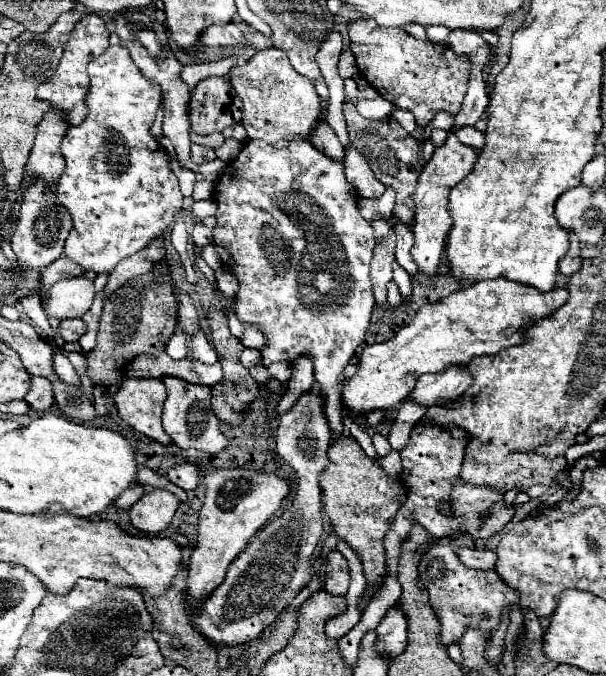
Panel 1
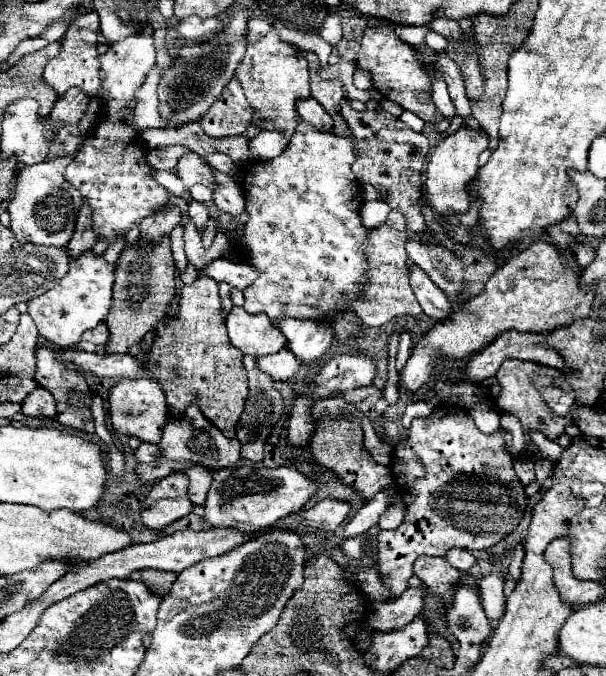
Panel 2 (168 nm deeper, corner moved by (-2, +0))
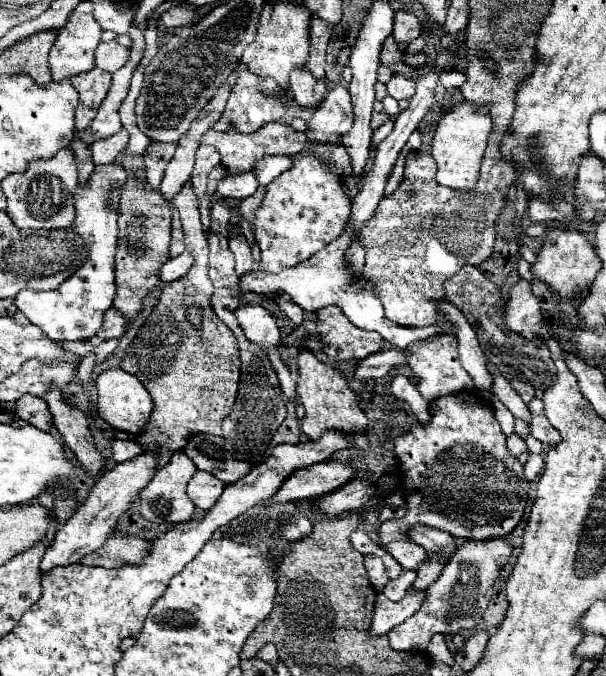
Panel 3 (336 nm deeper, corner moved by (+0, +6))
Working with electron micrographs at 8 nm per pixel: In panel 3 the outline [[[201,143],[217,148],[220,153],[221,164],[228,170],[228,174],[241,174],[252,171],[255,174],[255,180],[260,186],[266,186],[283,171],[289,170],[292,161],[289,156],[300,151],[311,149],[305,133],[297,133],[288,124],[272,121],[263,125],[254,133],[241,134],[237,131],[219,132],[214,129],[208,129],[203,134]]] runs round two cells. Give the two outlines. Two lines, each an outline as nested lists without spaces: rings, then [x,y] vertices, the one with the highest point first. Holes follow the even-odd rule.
[[[272,121],[263,125],[254,133],[241,134],[237,131],[219,132],[214,129],[208,129],[208,132],[203,134],[201,143],[217,148],[220,153],[221,164],[228,170],[228,174],[248,173],[254,169],[254,165],[260,158],[268,155],[285,155],[290,156],[300,151],[311,149],[305,133],[297,133],[288,124]]]
[[[268,155],[257,160],[252,172],[260,186],[266,186],[283,171],[289,170],[292,161],[285,155]]]

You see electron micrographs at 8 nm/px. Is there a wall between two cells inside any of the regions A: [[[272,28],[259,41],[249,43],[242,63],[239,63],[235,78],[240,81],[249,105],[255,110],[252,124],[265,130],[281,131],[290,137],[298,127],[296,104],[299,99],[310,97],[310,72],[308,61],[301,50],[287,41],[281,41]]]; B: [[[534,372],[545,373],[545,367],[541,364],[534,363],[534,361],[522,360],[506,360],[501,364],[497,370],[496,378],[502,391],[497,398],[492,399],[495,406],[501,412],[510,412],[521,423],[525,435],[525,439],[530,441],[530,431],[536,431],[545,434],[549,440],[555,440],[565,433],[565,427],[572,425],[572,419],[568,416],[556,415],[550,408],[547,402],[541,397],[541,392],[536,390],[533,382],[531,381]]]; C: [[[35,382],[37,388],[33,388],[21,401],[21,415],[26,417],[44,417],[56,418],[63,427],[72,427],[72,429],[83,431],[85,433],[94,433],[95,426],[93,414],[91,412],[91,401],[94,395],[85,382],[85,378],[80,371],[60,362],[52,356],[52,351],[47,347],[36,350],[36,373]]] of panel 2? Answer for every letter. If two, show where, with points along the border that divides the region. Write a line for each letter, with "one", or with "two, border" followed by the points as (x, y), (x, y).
A: one
B: one
C: two, border (38, 386), (42, 386), (51, 395), (56, 408), (56, 417)

